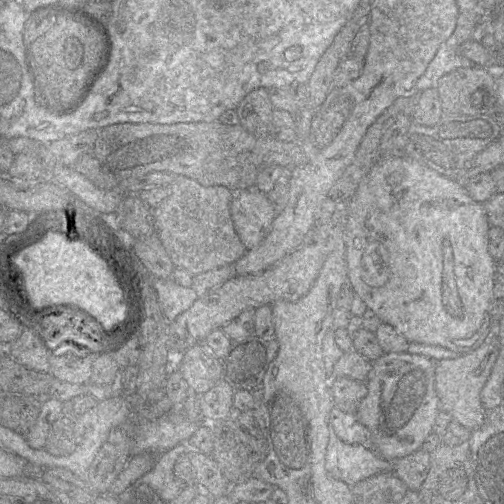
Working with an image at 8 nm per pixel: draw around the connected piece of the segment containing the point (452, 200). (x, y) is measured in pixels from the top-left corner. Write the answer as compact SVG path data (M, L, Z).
M405 154L384 155L360 181L355 193L348 201L348 218L344 230L348 283L353 288L355 294L363 300L368 309L371 309L383 323L393 326L409 342L437 345L461 354L467 353L469 349L466 349L468 346L463 346L463 339L471 337L480 329L486 314L490 316L490 325L480 335L479 339L488 339L495 325L491 318L491 308L495 300L493 279L496 260L491 256L488 248L489 228L490 224L483 205L474 201L465 187L455 179L445 177Z

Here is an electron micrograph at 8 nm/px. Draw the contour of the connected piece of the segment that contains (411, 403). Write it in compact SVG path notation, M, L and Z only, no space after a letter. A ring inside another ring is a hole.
M408 351L384 353L373 361L366 384L368 393L355 414L370 431L374 451L395 461L419 450L433 432L440 411L435 388L435 361Z

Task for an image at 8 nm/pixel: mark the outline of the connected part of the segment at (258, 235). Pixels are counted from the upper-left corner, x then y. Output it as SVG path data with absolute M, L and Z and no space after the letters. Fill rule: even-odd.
M257 189L234 192L230 210L235 229L247 250L260 245L278 215L268 196Z

